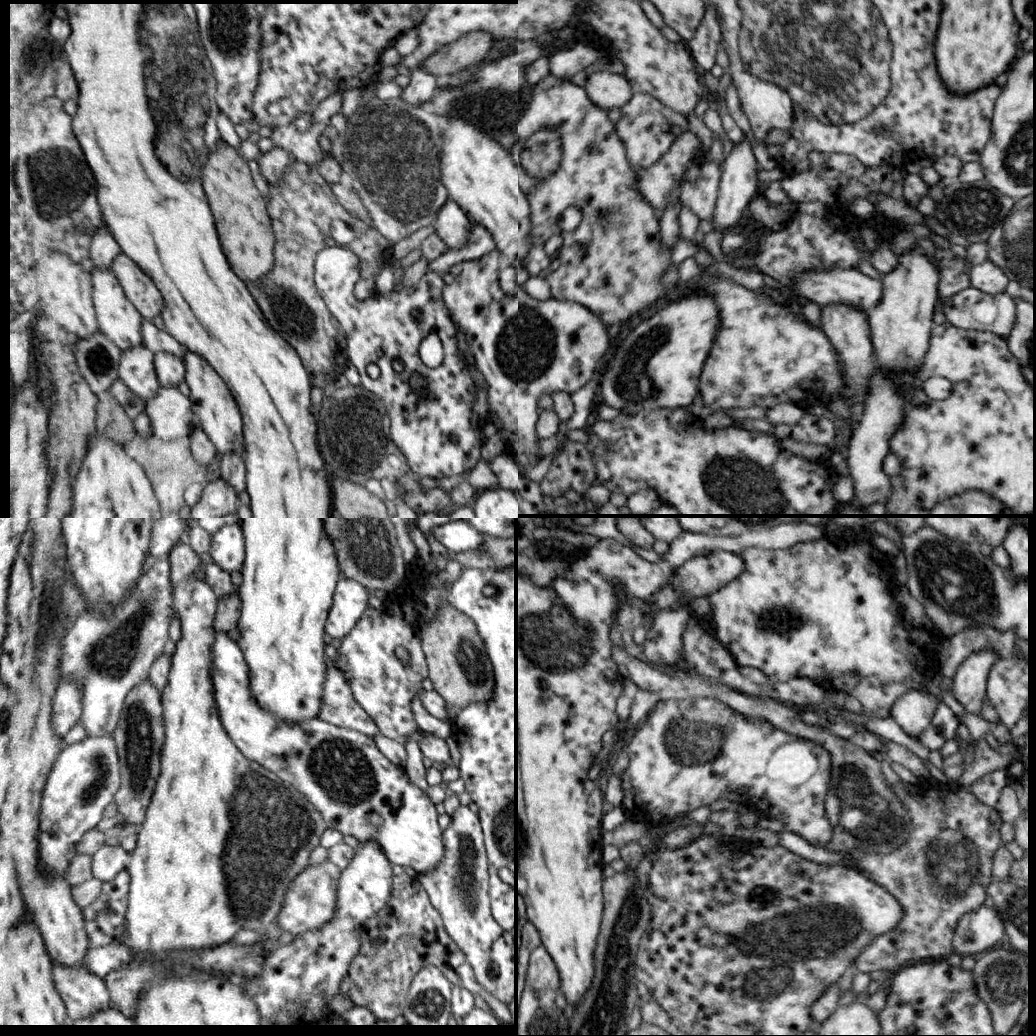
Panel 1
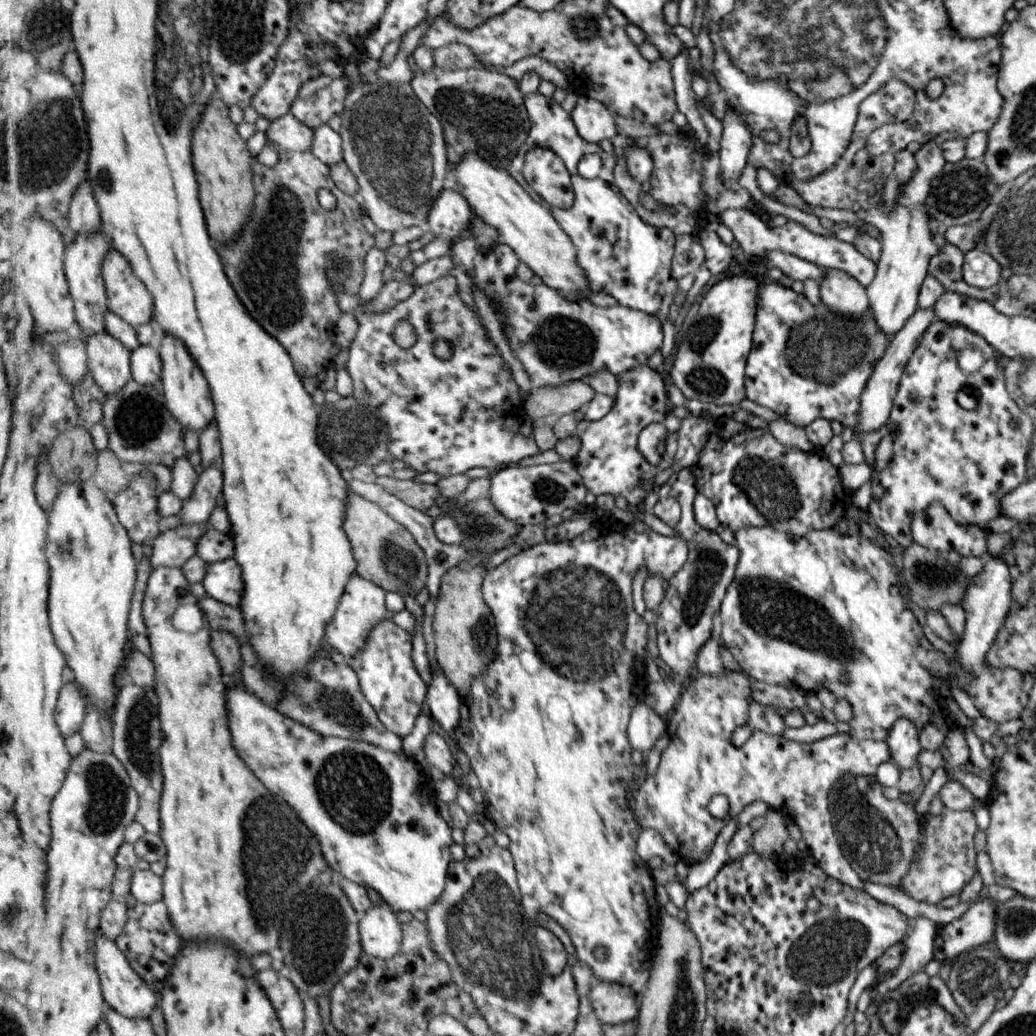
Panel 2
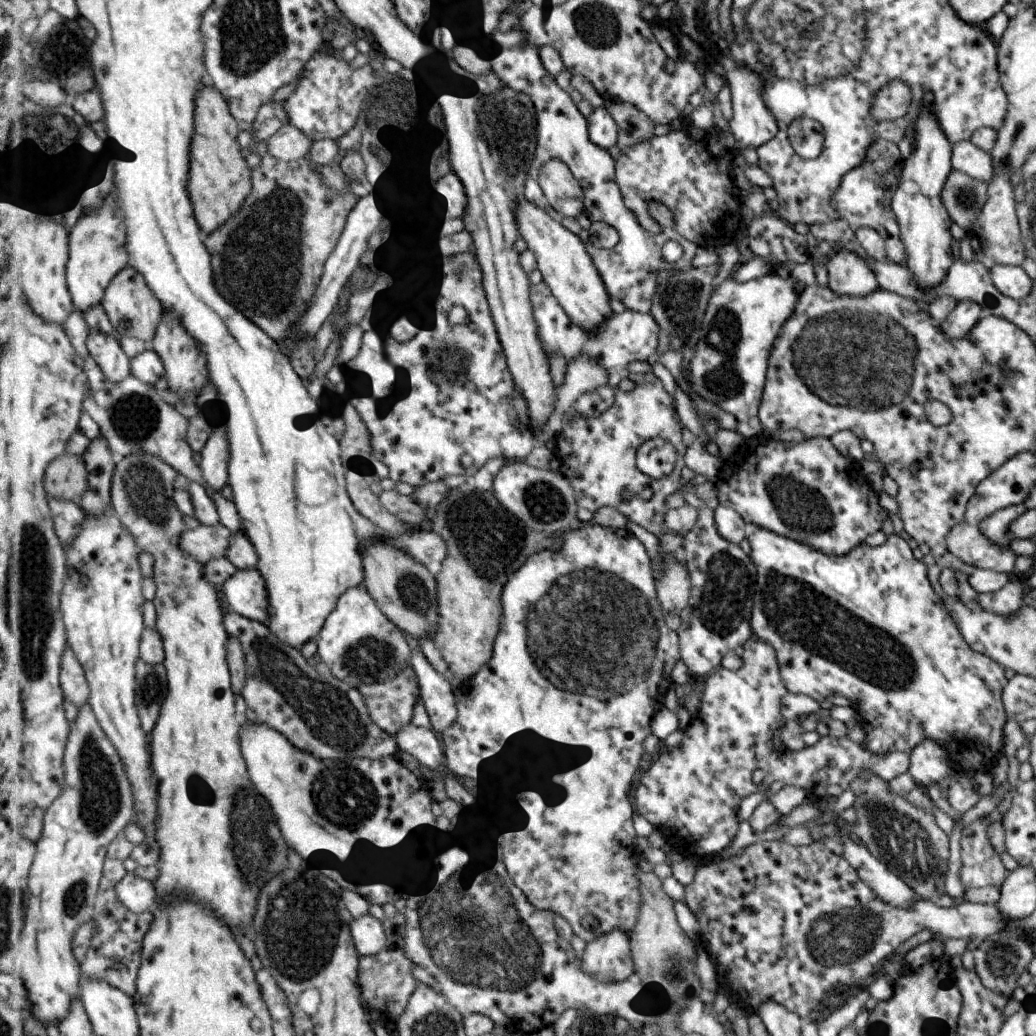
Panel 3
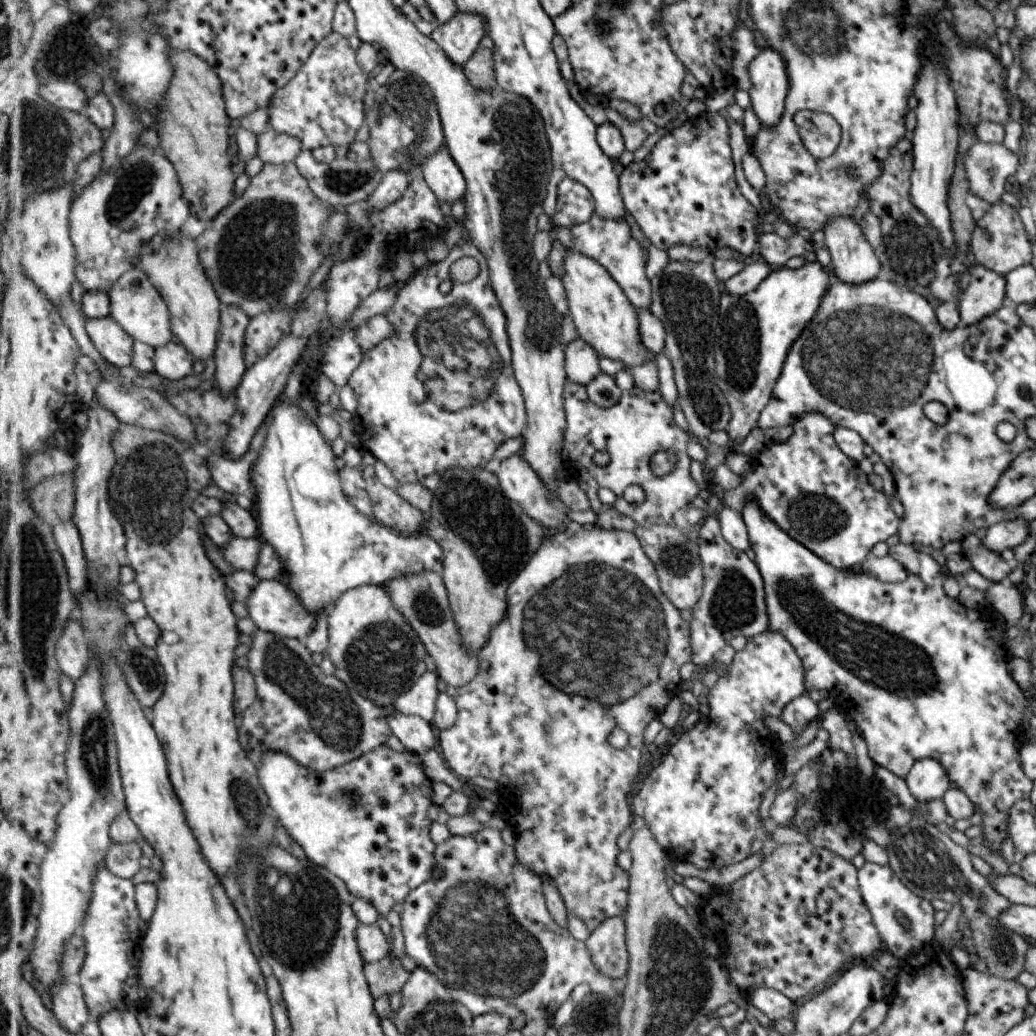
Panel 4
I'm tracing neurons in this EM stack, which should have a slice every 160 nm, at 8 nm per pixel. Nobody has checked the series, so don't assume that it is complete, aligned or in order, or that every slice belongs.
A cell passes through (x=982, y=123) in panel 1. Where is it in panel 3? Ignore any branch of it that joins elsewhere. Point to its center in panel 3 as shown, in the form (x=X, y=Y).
(x=849, y=6)

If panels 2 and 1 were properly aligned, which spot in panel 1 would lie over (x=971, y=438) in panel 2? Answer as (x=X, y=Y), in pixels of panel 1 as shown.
(x=1004, y=427)

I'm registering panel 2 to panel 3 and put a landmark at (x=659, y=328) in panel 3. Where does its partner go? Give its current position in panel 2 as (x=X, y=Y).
(x=667, y=325)

